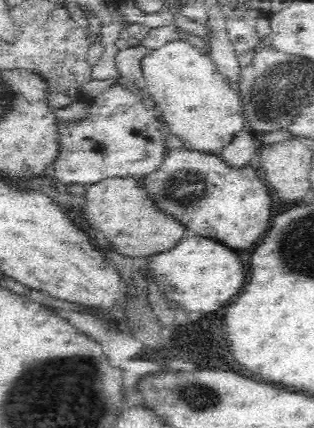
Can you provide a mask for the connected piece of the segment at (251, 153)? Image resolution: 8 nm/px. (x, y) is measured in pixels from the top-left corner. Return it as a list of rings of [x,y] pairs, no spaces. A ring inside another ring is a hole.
[[[245,129],[235,134],[235,139],[224,148],[220,157],[228,168],[242,170],[256,165],[258,154],[252,133]]]

